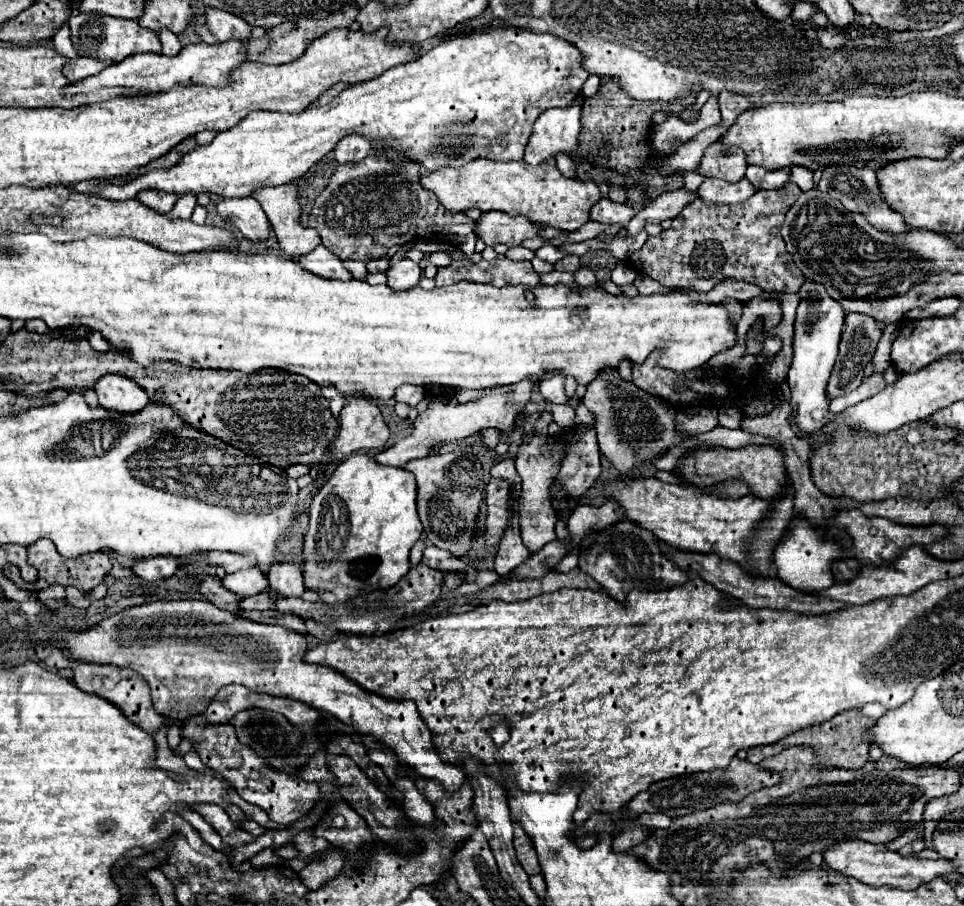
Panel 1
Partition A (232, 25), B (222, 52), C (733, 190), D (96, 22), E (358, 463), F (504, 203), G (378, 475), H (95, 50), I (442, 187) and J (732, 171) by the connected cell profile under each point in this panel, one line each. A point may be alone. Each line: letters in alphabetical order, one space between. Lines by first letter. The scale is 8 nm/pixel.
A
B
C
D H
E G
F I
J

